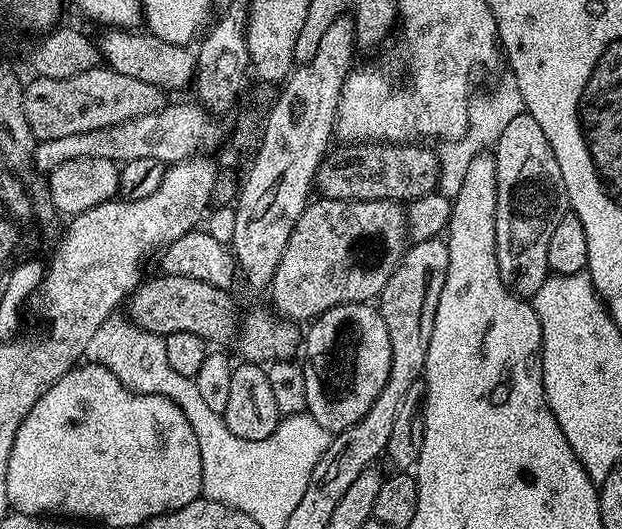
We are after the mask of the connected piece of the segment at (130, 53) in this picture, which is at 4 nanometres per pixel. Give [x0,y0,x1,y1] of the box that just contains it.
[98,28,196,91]

